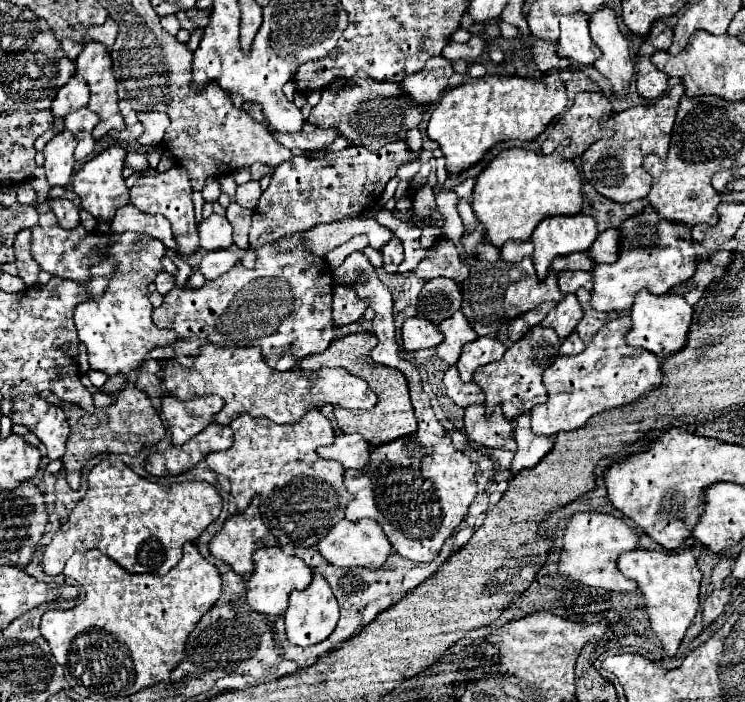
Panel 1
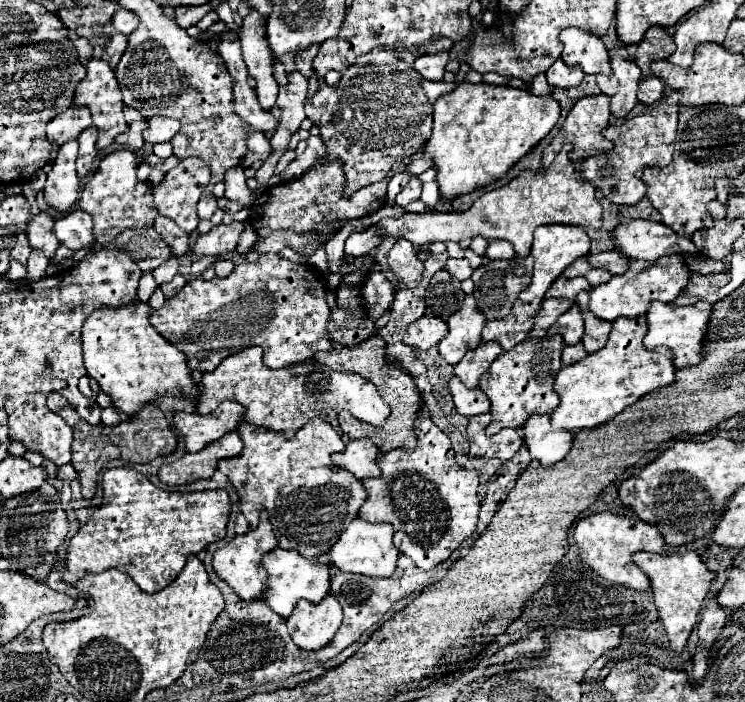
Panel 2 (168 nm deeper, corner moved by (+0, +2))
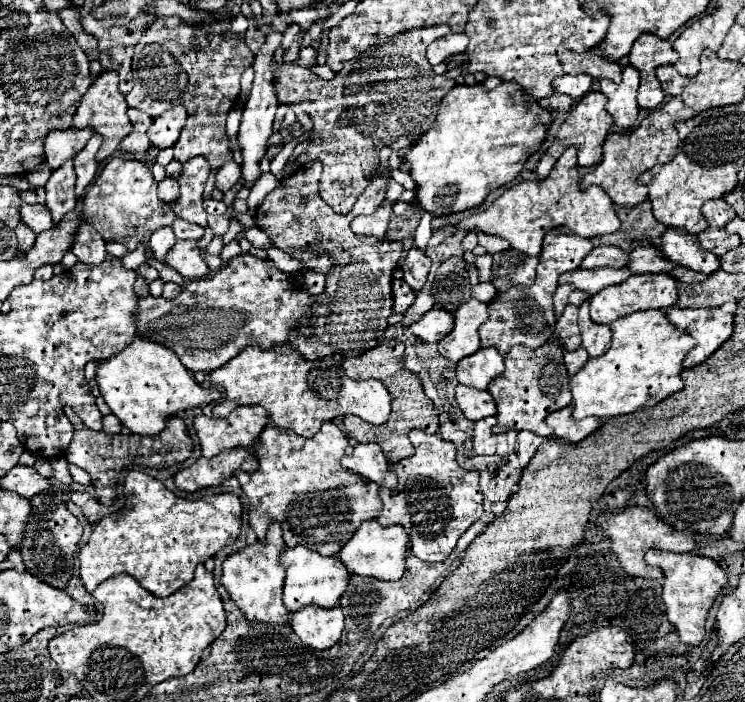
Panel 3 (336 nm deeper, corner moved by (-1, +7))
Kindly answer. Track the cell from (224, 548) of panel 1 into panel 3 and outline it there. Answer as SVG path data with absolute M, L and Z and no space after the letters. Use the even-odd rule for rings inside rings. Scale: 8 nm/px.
M272 522L266 532L266 542L256 540L254 544L248 544L244 550L230 554L222 562L220 582L248 620L260 620L260 622L270 622L270 624L288 622L288 610L282 602L284 568L278 564L278 556L280 556L282 548L284 548L282 528L278 522Z

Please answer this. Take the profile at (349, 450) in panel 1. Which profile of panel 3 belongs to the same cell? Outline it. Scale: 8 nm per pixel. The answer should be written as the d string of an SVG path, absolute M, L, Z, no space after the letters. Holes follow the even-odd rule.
M372 442L356 444L354 452L342 458L342 466L380 486L386 486L386 488L396 486L396 476L390 470L388 460L382 454L382 448L378 444L372 444Z

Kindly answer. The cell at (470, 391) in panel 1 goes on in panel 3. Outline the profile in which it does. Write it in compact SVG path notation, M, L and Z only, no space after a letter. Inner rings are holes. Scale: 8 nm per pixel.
M458 384L456 386L456 400L458 400L462 414L472 422L496 414L496 404L494 404L488 390L474 390L474 388Z

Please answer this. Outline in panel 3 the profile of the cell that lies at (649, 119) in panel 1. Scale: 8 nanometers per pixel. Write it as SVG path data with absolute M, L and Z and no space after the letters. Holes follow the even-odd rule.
M678 98L668 100L666 104L662 104L660 108L656 108L654 112L650 112L642 124L626 134L608 134L604 140L604 156L602 162L596 164L594 168L590 168L590 172L582 178L580 188L588 188L592 184L600 186L610 198L612 202L620 204L620 206L636 206L640 202L644 202L648 198L648 188L644 184L638 184L638 176L646 170L650 170L656 164L666 164L674 158L676 150L678 150L678 132L676 132L676 112L680 110L680 102Z

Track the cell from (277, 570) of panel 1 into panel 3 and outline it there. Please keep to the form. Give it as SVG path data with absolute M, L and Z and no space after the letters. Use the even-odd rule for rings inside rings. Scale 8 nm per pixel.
M306 546L284 548L284 552L280 554L280 564L286 570L284 604L290 614L310 604L316 604L322 608L334 608L338 604L338 598L346 590L348 576L350 576L350 572L336 556L322 556L318 552L310 552L310 548Z

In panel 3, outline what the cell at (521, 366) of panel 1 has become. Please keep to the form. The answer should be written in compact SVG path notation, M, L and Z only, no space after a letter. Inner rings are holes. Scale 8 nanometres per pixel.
M550 342L544 344L536 350L530 350L526 346L514 346L504 358L506 370L502 376L494 378L488 384L488 392L494 396L496 408L498 408L498 424L494 426L496 434L506 432L506 430L530 430L538 436L550 436L550 428L544 424L544 418L570 404L572 396L568 390L568 372L562 362L564 350L560 342Z

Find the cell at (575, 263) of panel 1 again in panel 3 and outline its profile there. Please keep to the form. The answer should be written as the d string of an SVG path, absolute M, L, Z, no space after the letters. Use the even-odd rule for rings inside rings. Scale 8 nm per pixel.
M642 246L634 248L628 260L628 268L632 274L642 274L642 272L670 272L674 264L670 260L664 260L660 250L654 246Z

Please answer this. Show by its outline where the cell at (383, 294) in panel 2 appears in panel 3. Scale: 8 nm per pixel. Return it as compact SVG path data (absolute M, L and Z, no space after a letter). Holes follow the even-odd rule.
M400 278L392 280L392 290L394 290L394 312L404 314L406 308L414 302L414 290Z

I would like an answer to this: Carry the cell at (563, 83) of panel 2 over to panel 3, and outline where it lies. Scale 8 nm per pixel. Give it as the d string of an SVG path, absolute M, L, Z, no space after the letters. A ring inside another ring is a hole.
M562 74L562 76L554 78L552 86L554 86L556 92L568 94L572 98L580 98L580 96L584 96L590 90L590 84L592 84L592 78L586 76L586 74L576 74L576 76Z

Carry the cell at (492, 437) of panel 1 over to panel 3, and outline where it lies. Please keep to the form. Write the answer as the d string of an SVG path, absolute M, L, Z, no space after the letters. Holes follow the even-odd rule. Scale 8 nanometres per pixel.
M494 416L482 418L474 426L474 438L472 438L472 452L474 454L500 454L506 456L514 452L516 448L516 432L504 432L494 434L492 426L496 424Z

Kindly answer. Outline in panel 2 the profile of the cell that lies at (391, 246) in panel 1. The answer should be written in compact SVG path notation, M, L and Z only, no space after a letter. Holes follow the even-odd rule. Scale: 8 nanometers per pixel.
M401 239L399 243L395 243L395 247L389 253L389 267L395 273L397 281L401 281L405 287L415 287L417 283L421 283L425 265L423 261L417 257L415 247Z

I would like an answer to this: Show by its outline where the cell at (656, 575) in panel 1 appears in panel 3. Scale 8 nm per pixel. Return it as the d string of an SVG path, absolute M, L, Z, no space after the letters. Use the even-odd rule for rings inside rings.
M648 550L646 562L650 566L662 568L664 572L662 600L666 606L666 616L670 624L676 628L680 642L688 646L698 646L706 636L706 630L704 630L706 614L714 598L722 590L722 586L728 582L726 572L718 566L718 562L700 554L674 554L674 552L664 552L664 550Z

